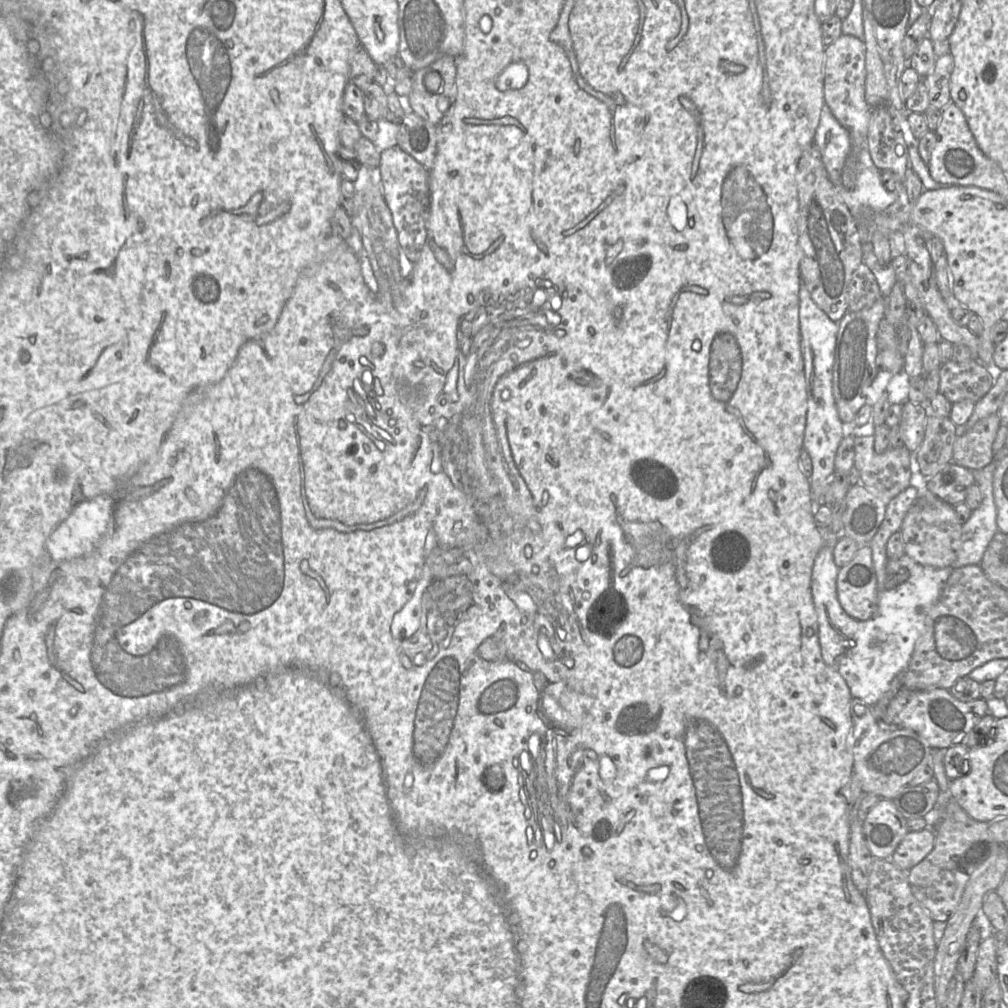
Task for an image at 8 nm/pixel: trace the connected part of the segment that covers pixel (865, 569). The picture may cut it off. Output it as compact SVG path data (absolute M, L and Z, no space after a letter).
M861 545L837 576L837 597L841 607L852 618L866 621L878 607L878 587L870 545Z

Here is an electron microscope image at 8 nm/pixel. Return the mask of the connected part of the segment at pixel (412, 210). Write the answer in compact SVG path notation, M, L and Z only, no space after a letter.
M397 145L380 152L379 171L385 201L391 211L398 241L407 258L416 262L427 238L430 216L429 171Z

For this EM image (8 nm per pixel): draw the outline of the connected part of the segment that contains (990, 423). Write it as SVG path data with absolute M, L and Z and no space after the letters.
M993 413L978 421L962 435L958 435L953 445L952 462L971 470L978 470L990 464L994 459L992 444L1000 425L998 413Z

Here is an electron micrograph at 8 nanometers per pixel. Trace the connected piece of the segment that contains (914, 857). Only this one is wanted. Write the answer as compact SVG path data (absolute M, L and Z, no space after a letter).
M929 828L909 831L891 856L891 861L904 871L919 864L934 848L935 832Z

